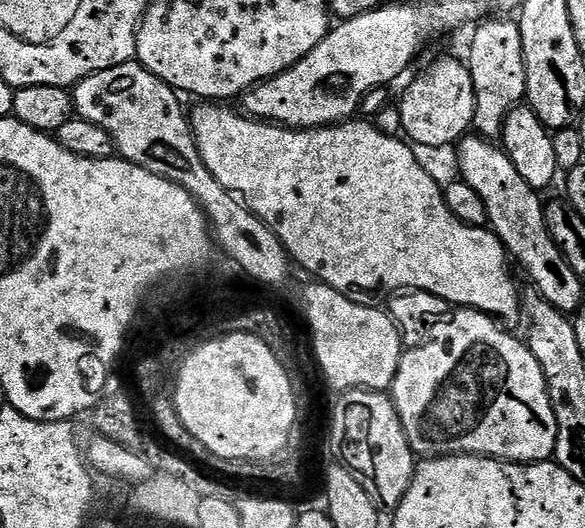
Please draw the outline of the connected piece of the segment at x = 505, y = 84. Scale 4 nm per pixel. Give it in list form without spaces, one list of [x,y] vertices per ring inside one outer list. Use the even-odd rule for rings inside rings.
[[[493,16],[479,23],[472,32],[472,43],[466,55],[470,80],[474,84],[472,130],[481,138],[496,140],[504,133],[506,116],[526,98],[526,64],[522,56],[520,24],[508,16]]]

